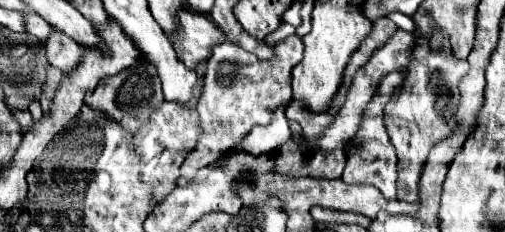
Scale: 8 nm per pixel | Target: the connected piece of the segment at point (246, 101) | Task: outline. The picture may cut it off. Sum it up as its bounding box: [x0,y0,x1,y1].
[181,34,303,180]

